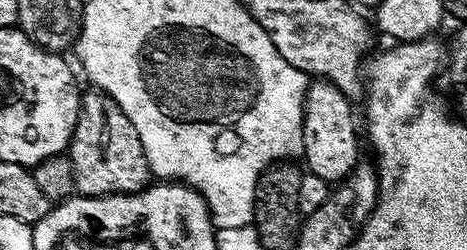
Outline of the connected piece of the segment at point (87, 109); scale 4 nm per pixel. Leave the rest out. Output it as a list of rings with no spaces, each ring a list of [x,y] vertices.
[[[96,88],[82,93],[81,111],[75,124],[73,139],[67,151],[71,168],[75,168],[75,188],[83,198],[101,194],[136,194],[151,182],[149,161],[143,152],[143,140],[135,132],[135,124],[127,120],[123,108]]]

